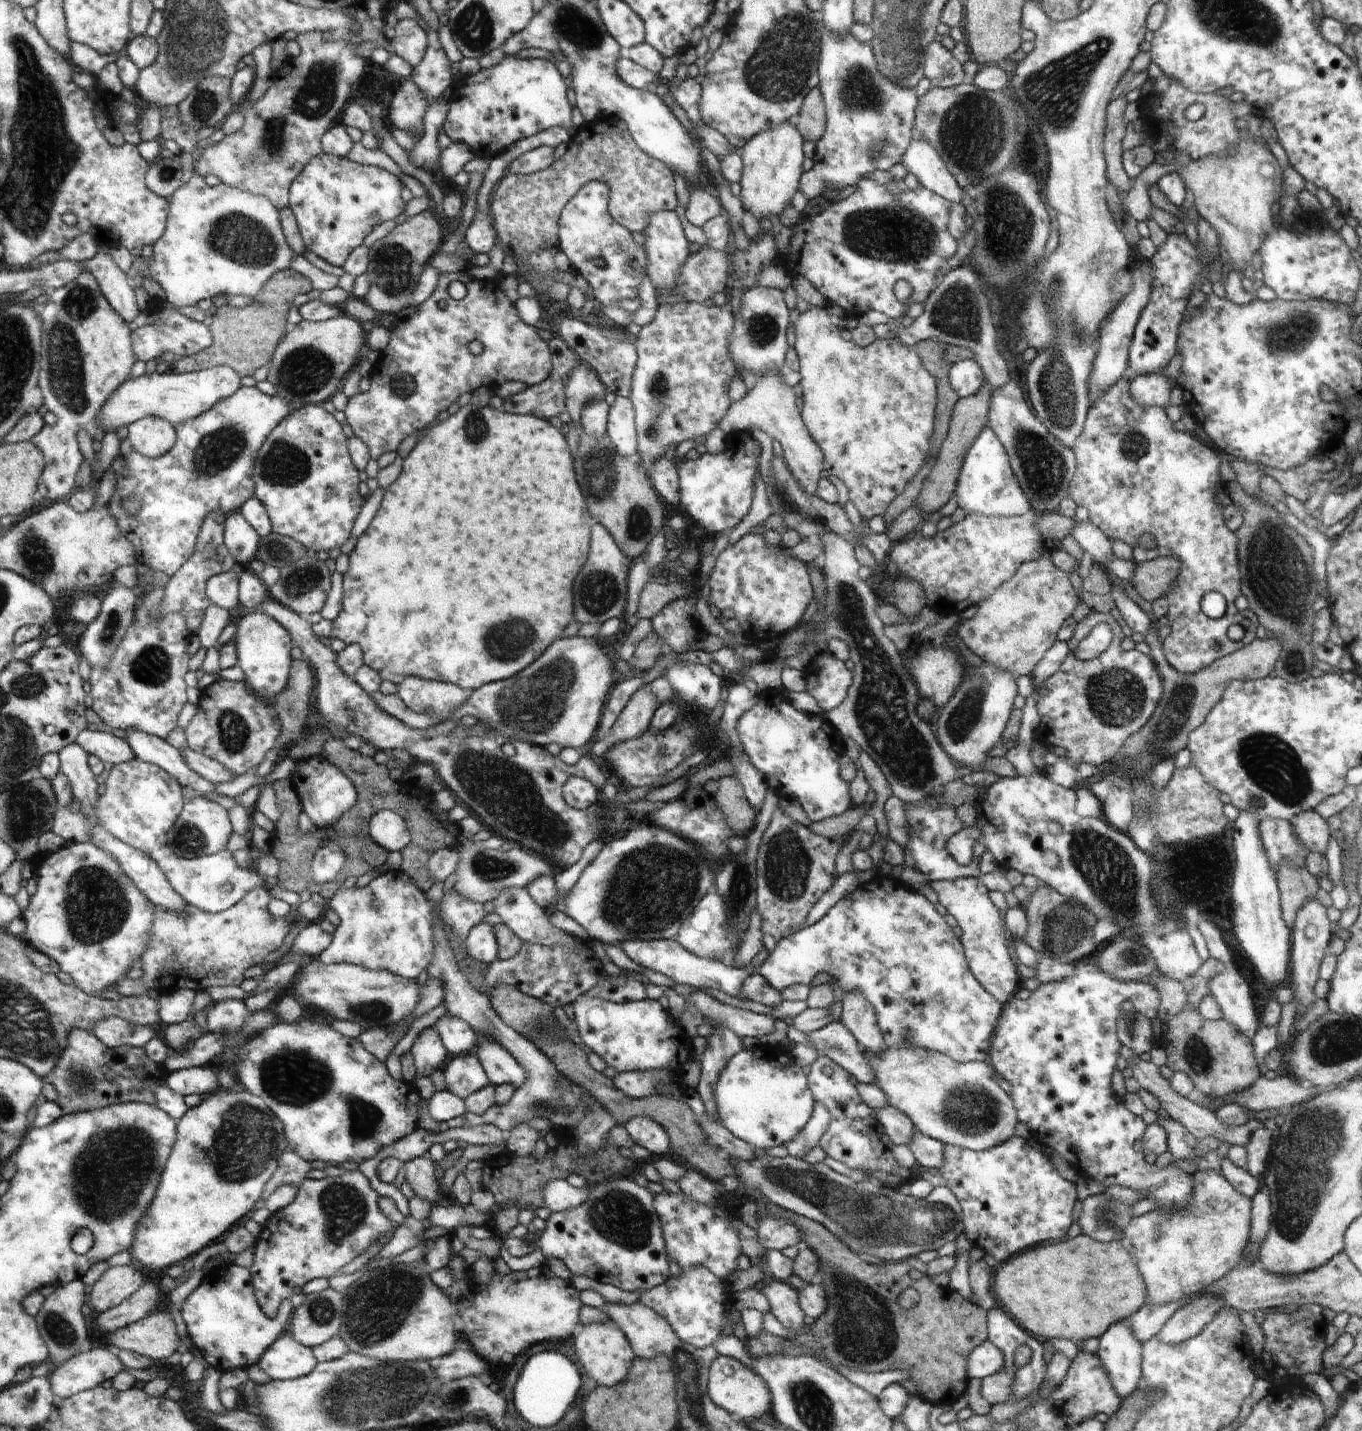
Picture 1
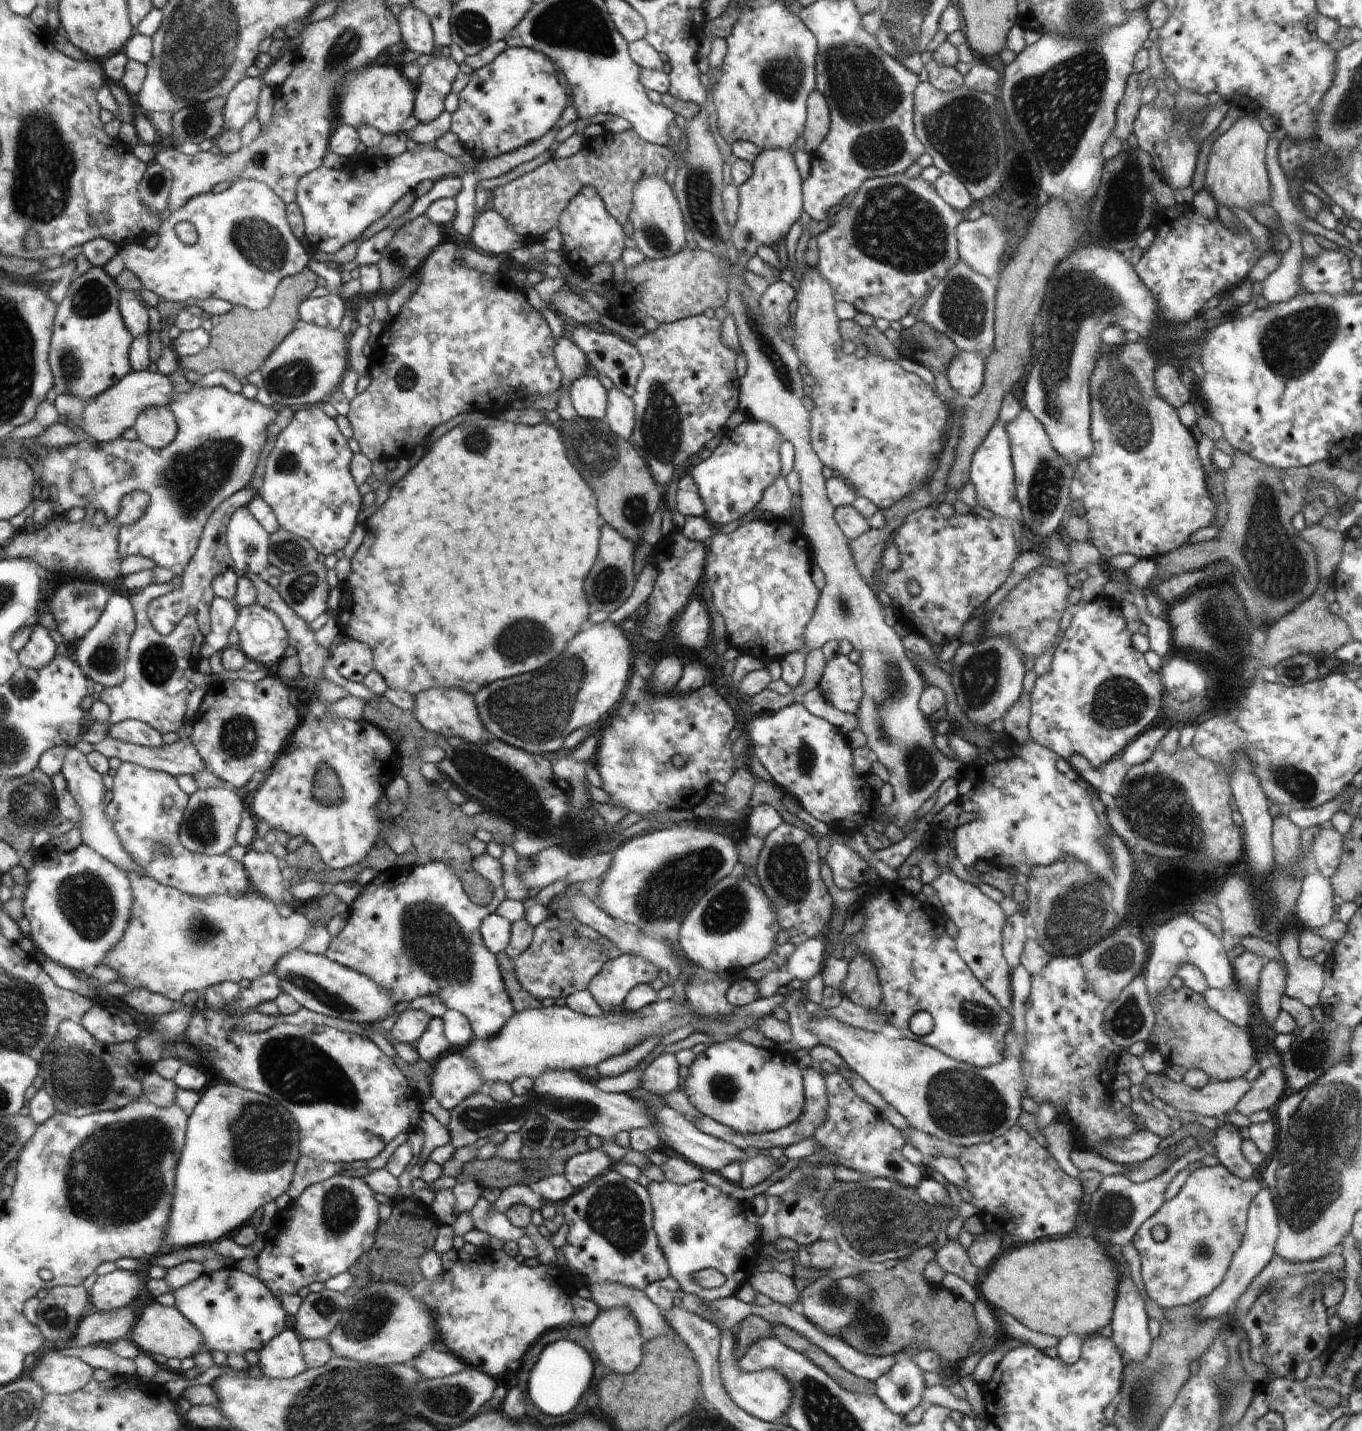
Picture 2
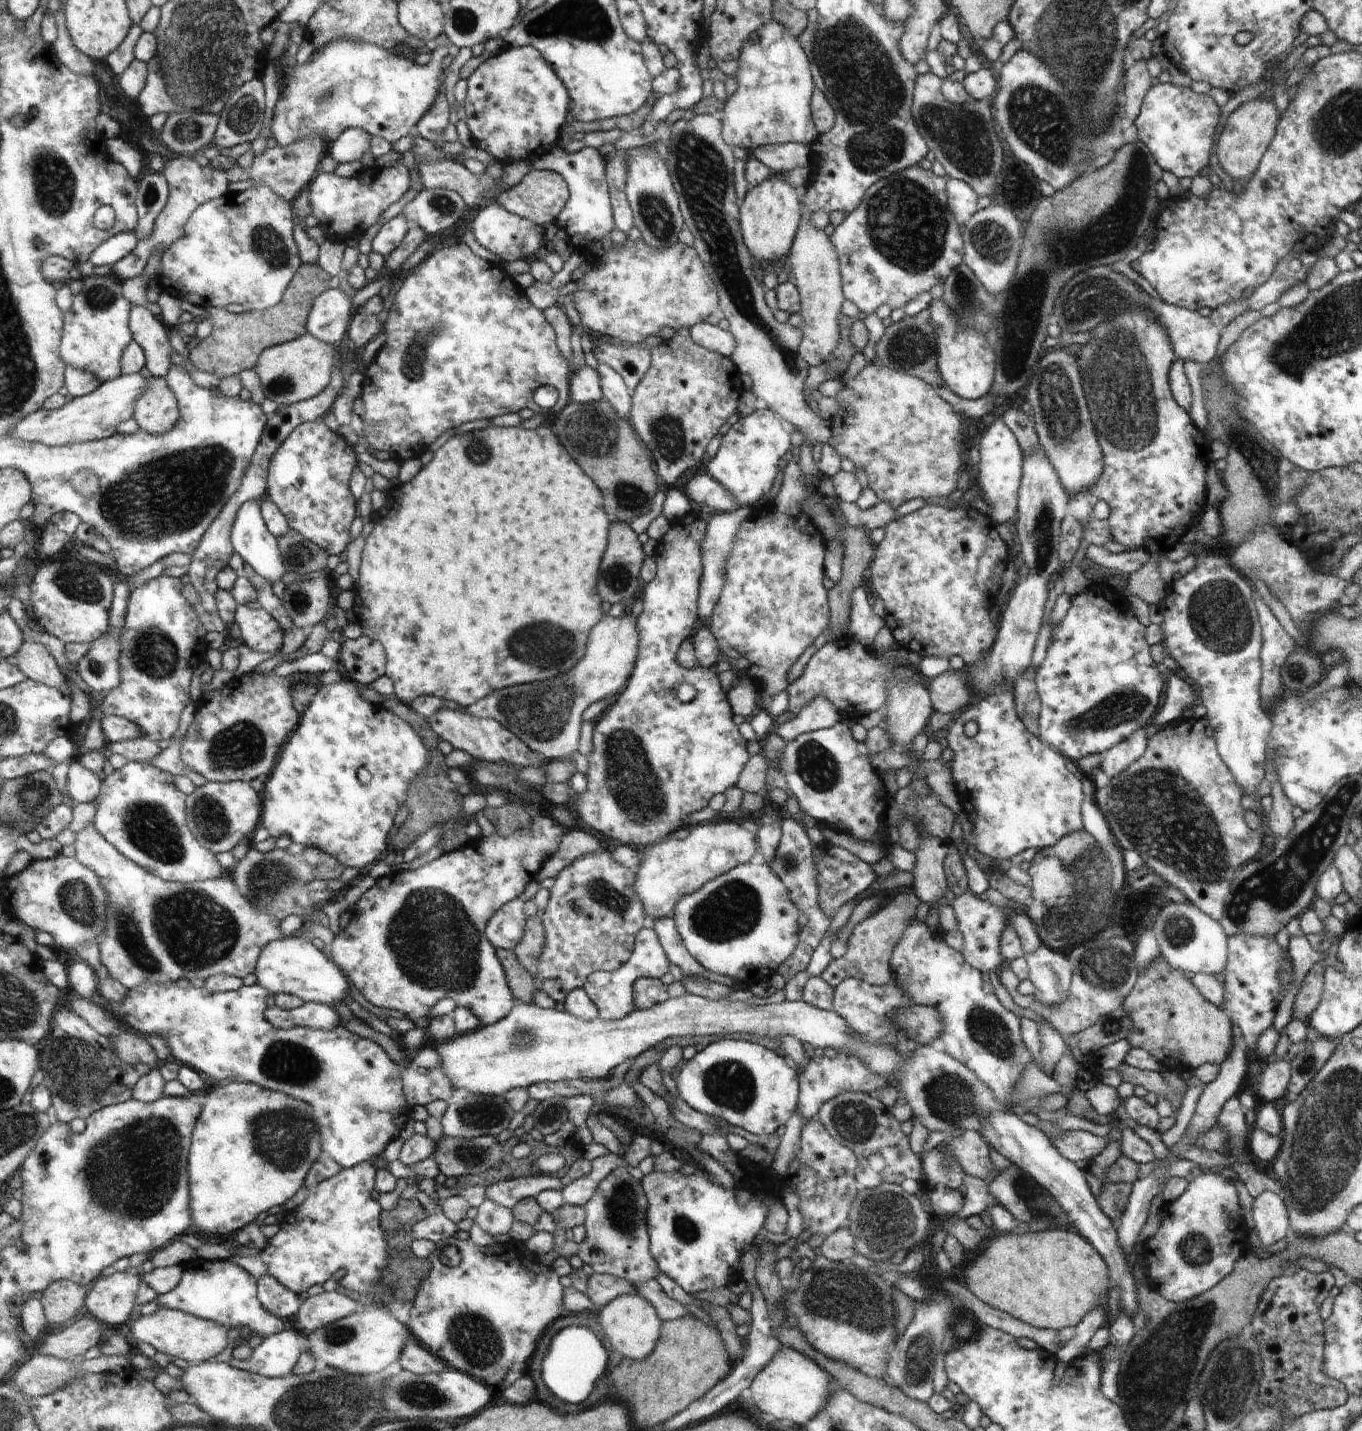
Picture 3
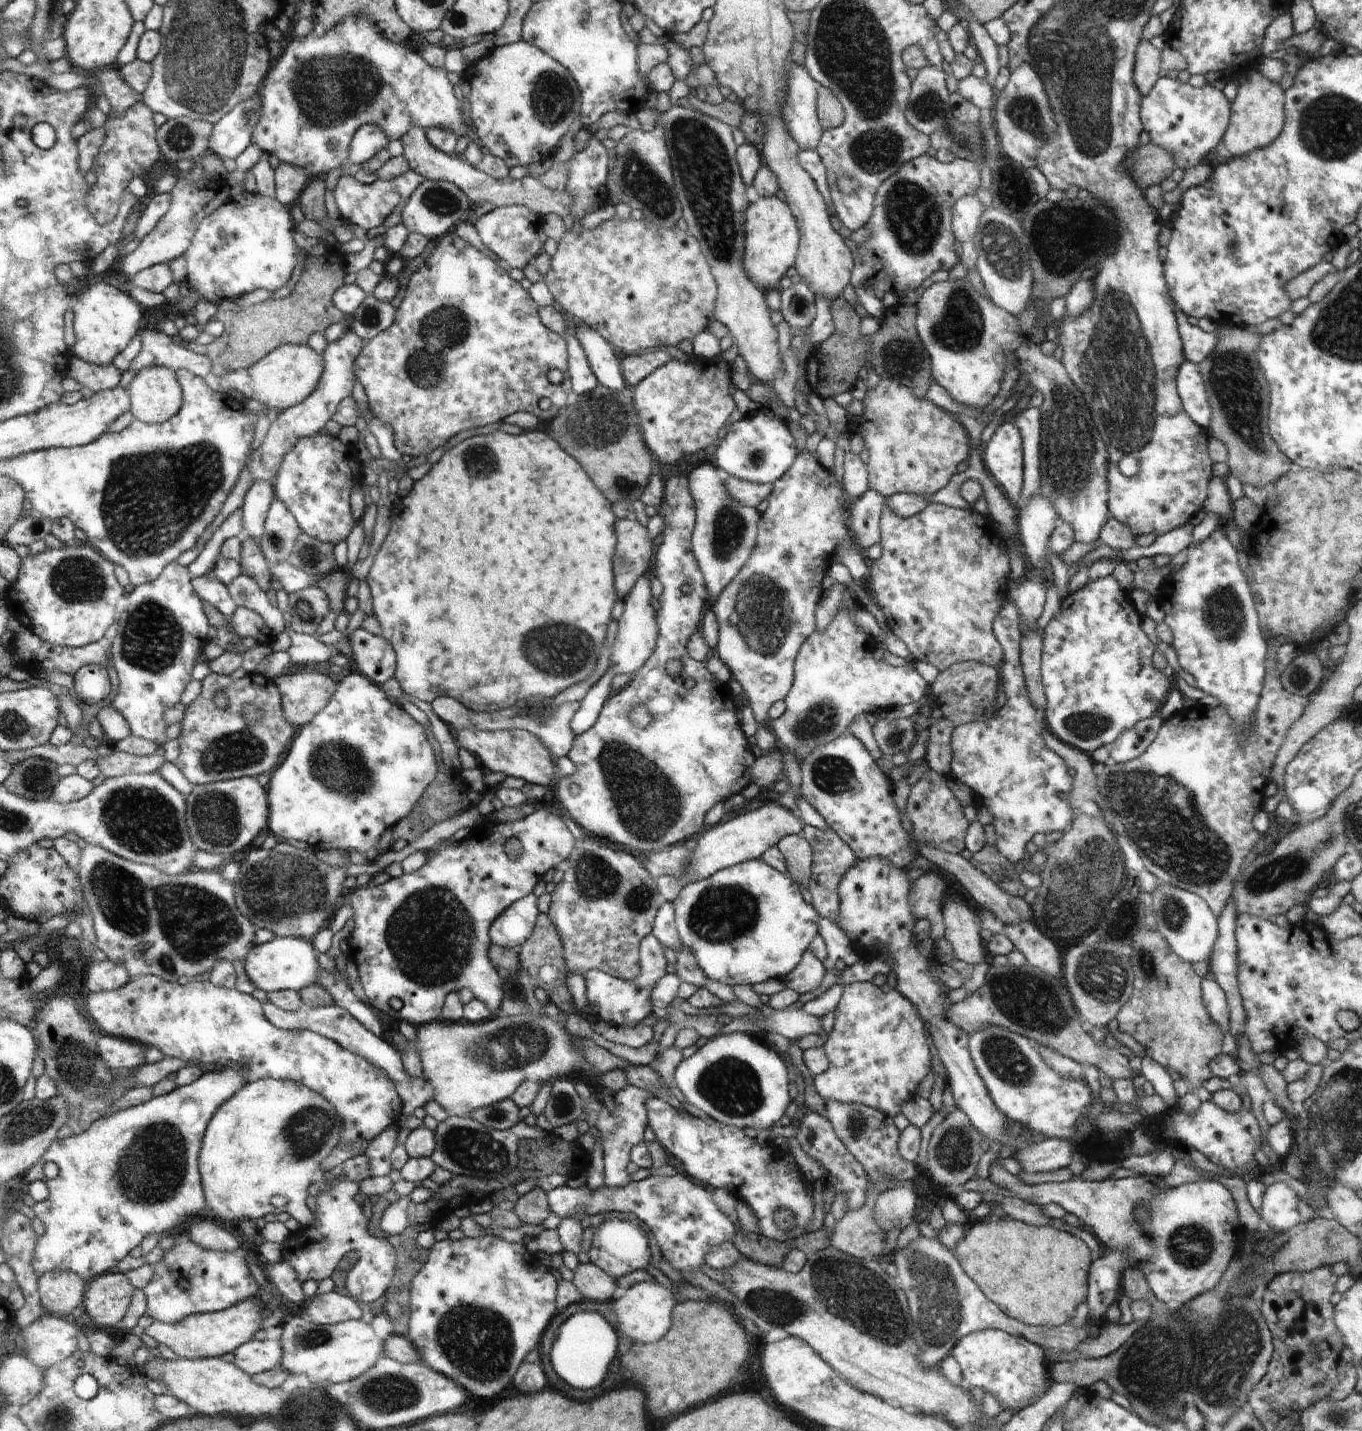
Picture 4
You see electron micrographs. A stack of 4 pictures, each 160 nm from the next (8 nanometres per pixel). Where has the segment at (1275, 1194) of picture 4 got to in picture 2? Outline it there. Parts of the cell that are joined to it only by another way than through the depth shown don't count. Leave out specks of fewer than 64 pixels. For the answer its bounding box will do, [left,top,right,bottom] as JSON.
[1197,1187,1279,1319]

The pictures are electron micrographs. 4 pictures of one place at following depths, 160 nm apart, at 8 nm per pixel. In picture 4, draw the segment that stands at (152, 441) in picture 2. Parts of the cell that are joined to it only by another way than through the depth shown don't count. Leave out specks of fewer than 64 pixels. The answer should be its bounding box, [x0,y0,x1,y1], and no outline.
[129,365,183,424]

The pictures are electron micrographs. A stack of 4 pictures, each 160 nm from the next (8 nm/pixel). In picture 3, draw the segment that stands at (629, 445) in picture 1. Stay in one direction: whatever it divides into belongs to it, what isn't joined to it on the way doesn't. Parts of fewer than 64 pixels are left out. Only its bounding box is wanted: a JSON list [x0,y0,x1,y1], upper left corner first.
[596,363,632,420]

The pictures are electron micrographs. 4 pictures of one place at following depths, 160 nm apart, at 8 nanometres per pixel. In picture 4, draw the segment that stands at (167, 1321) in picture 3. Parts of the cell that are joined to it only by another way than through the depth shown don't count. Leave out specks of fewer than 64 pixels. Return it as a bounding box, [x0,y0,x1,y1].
[146,1297,264,1359]

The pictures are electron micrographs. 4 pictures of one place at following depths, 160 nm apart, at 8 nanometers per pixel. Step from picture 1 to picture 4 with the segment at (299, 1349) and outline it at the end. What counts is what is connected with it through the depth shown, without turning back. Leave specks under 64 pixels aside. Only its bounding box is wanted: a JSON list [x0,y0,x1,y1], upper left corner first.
[233,1339,283,1377]

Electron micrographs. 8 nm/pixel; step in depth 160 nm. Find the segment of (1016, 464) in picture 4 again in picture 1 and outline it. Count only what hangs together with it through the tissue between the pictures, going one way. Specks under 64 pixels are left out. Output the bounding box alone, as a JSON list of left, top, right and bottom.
[954,426,1032,517]

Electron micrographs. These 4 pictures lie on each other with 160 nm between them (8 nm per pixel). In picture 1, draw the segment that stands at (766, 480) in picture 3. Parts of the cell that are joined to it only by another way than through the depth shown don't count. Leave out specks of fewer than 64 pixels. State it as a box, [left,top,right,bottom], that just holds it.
[676,430,759,534]

